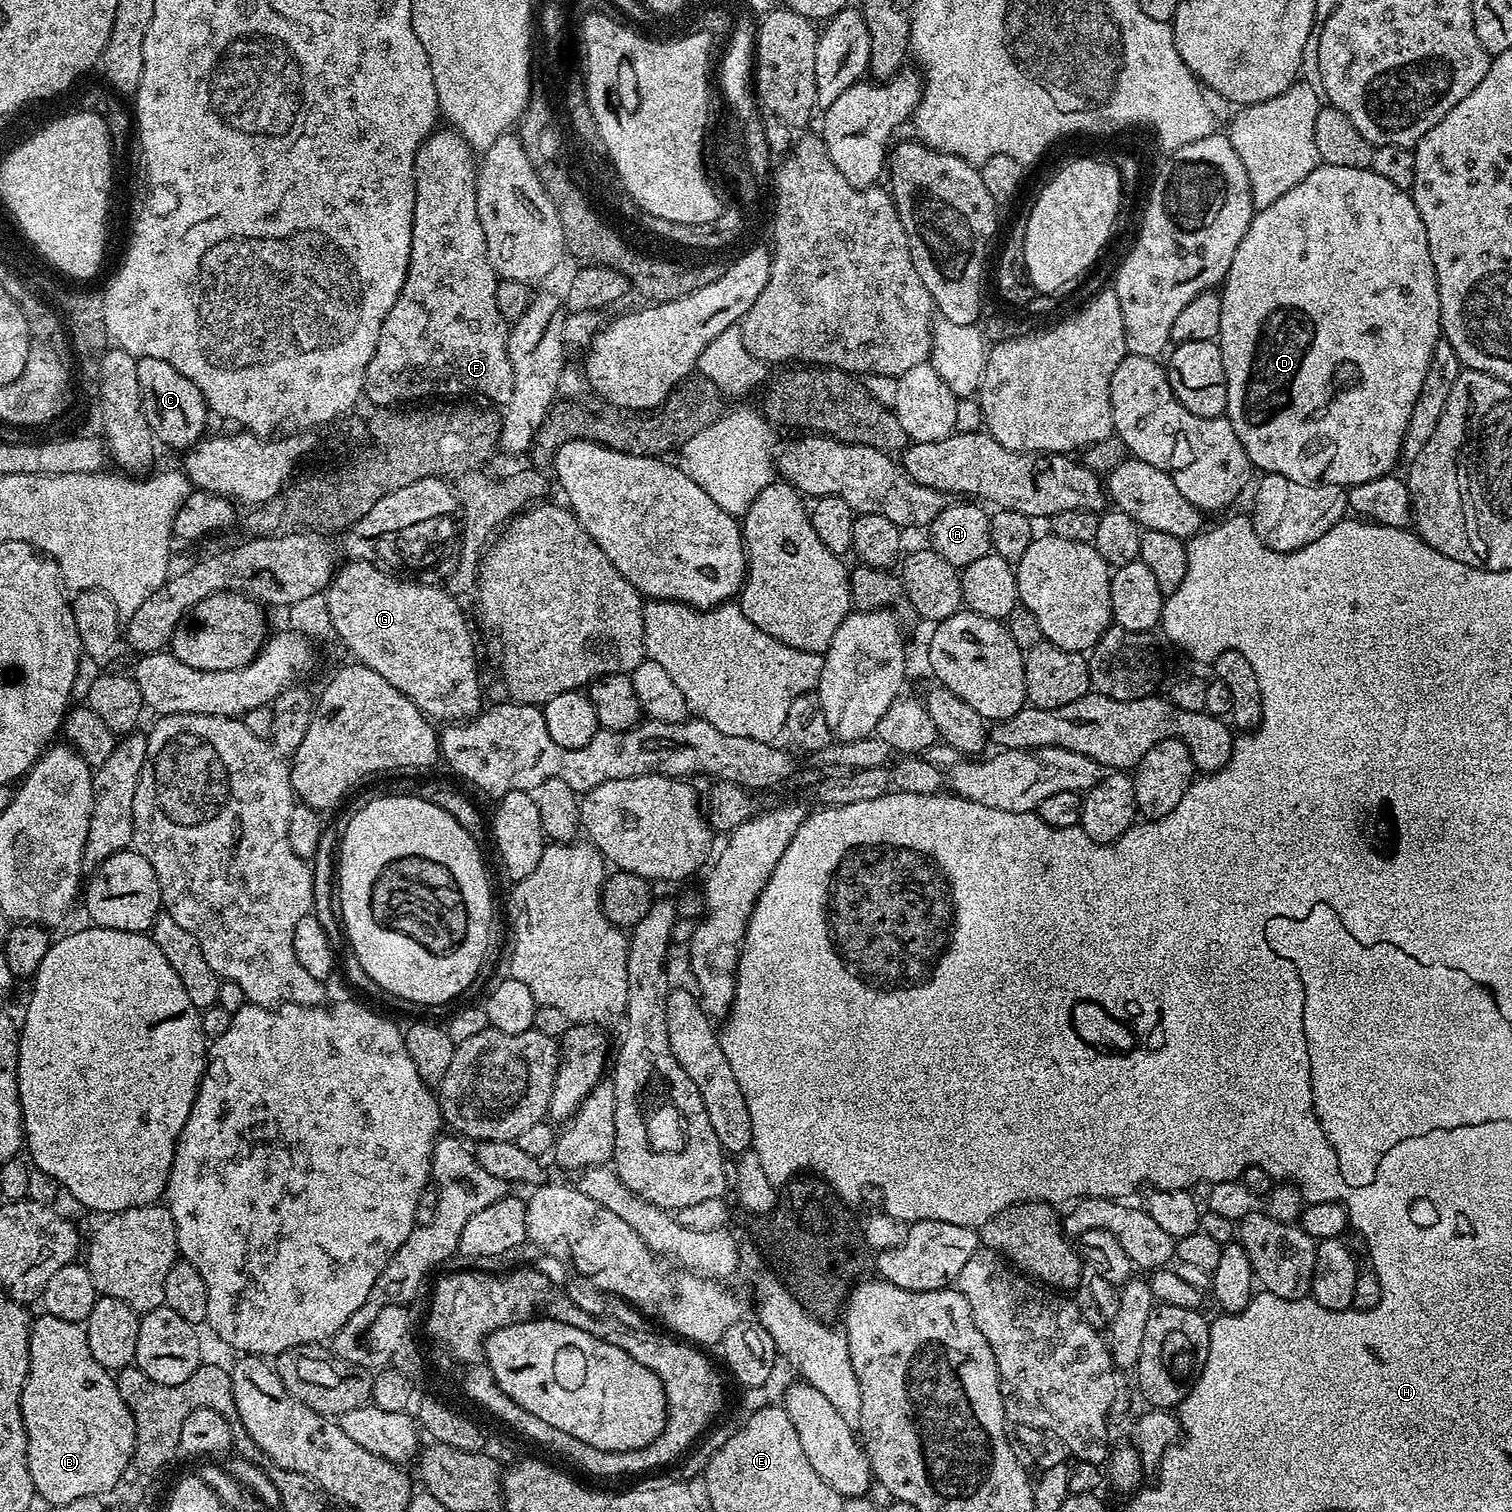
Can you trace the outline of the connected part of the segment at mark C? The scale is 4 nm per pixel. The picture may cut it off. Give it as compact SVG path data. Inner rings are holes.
M141 356L137 359L136 365L138 386L142 390L142 406L153 437L161 445L164 443L168 448L181 450L199 444L205 435L204 427L208 424L208 416L210 417L210 409L204 401L202 390L198 390L198 386L194 386L194 382L186 378L186 374L178 374L178 370L170 366L170 362L162 362L162 358Z

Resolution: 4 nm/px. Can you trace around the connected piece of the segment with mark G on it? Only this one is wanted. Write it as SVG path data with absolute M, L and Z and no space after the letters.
M349 559L336 569L326 589L330 622L335 639L337 641L340 639L356 655L353 657L359 663L374 670L374 674L382 674L382 678L386 678L386 682L390 682L390 686L394 686L394 690L406 694L406 698L410 698L410 702L414 702L414 706L418 706L418 710L433 721L463 722L480 715L482 705L480 705L480 672L476 669L476 648L472 645L472 632L468 629L468 620L464 617L463 610L460 609L458 602L460 600L455 595L445 591L443 587L435 588L432 584L415 584L412 580L399 580L398 577L391 576L388 572L379 572L378 569L380 568L370 559Z

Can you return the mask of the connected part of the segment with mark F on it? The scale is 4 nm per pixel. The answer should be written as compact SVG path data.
M441 130L433 131L432 135L424 140L424 144L418 150L416 155L416 197L414 198L414 226L412 227L412 237L410 238L410 266L406 270L406 282L402 282L402 294L398 294L398 302L394 302L394 307L391 308L390 314L386 314L386 322L382 322L382 330L378 334L378 346L374 350L374 358L370 358L370 366L366 370L366 378L364 379L364 396L372 404L377 404L375 407L380 410L388 410L393 406L408 406L413 402L424 402L427 396L440 396L443 392L449 392L449 397L452 398L476 398L472 396L485 396L488 401L496 406L503 406L510 402L510 394L514 394L514 370L510 366L510 354L508 353L508 329L509 321L505 320L504 316L498 310L498 302L496 301L496 285L498 277L496 272L490 266L490 258L488 257L488 247L486 246L486 234L482 234L482 222L478 222L478 198L476 197L476 169L477 161L474 159L474 149L469 146L464 137L459 131L448 130L452 132L440 132Z

